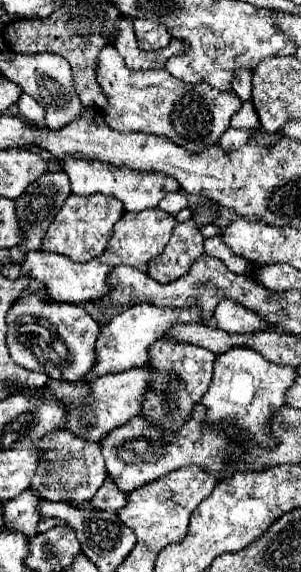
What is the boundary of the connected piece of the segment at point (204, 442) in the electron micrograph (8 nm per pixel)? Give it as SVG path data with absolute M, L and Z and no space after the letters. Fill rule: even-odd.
M198 404L194 408L190 422L186 422L178 432L160 430L156 426L150 426L140 416L134 416L124 426L118 426L116 430L112 430L112 434L108 434L100 442L100 446L102 446L102 456L106 460L108 474L114 480L114 484L122 492L128 494L156 478L162 478L168 472L188 466L188 464L196 464L196 466L202 466L212 472L226 470L226 466L222 462L222 454L228 450L228 438L222 432L218 432L216 428L206 426L204 418L206 418L206 410L202 404Z

